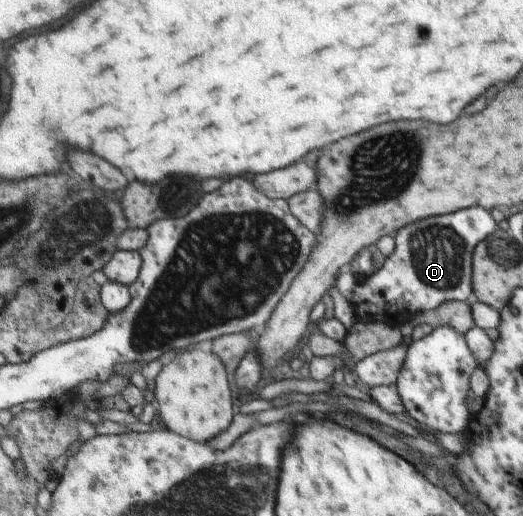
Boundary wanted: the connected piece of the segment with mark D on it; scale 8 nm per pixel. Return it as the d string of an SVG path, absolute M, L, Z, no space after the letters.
M481 207L461 209L451 215L423 219L395 233L395 248L383 266L371 275L361 275L350 304L358 321L383 322L399 327L414 314L437 309L443 302L473 299L472 255L478 243L495 231L497 223Z

